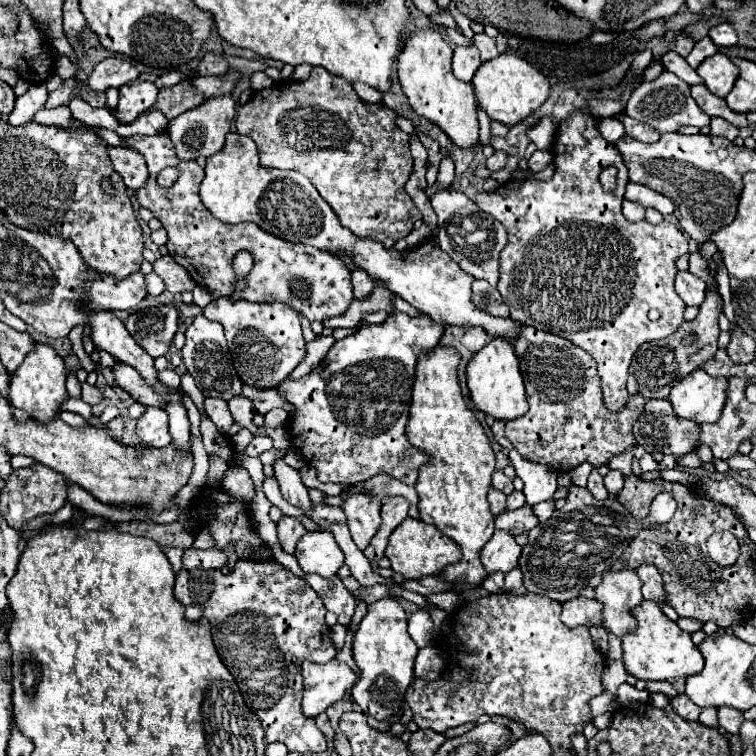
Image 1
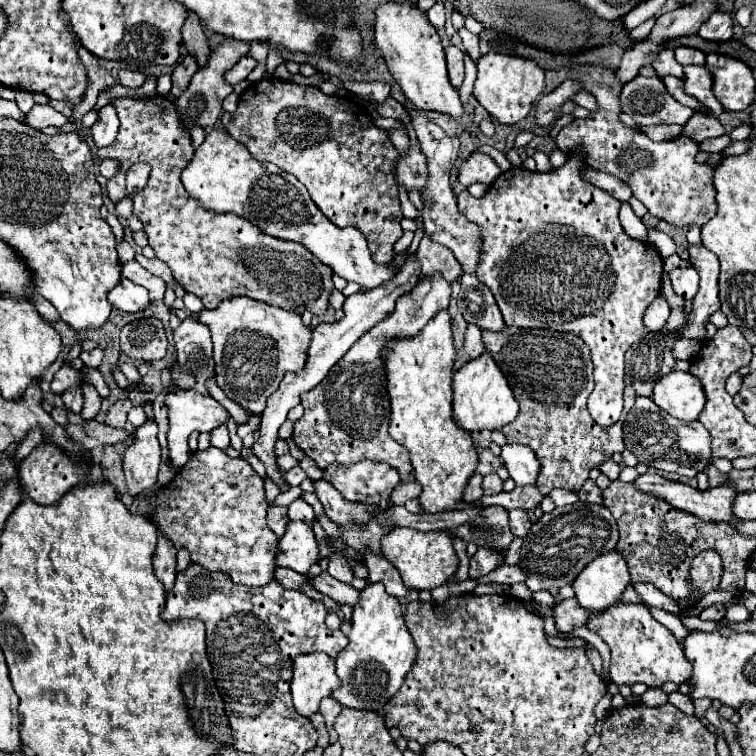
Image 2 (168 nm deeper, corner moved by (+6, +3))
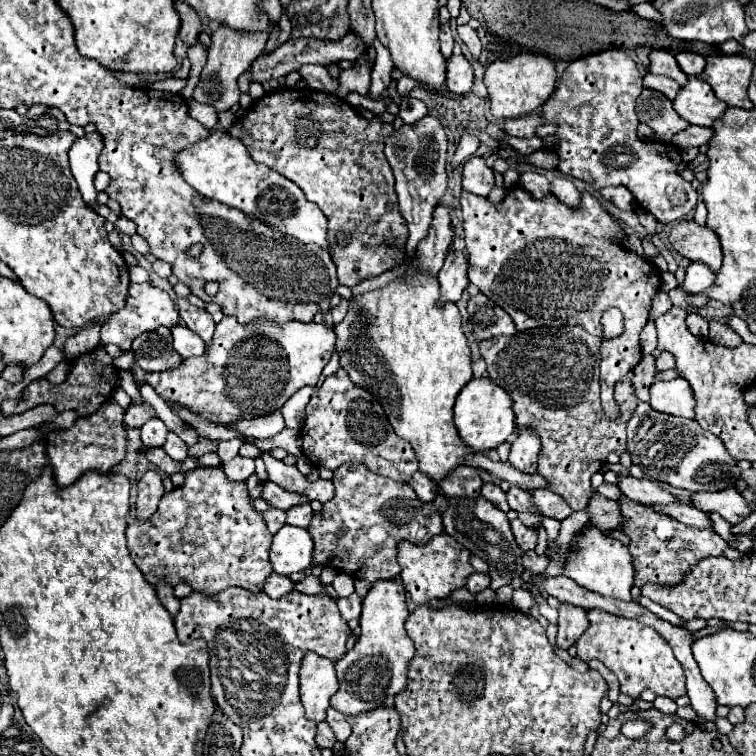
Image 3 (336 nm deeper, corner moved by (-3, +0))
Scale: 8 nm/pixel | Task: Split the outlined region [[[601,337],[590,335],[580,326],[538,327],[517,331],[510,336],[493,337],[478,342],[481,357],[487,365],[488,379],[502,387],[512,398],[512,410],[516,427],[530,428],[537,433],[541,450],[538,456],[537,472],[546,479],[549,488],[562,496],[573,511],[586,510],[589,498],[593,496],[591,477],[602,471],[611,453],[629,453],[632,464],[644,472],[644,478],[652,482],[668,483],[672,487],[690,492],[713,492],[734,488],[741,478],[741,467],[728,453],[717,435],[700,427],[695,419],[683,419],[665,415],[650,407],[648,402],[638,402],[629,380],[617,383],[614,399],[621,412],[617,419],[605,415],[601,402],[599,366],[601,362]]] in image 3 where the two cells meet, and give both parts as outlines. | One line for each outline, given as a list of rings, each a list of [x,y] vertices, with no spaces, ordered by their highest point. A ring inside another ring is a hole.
[[[570,325],[532,328],[517,331],[510,336],[493,337],[478,342],[481,357],[488,367],[487,378],[502,387],[512,398],[516,427],[533,429],[540,439],[537,472],[548,481],[551,491],[562,496],[573,511],[586,510],[589,498],[594,494],[590,487],[590,478],[594,473],[602,471],[607,463],[607,456],[611,453],[623,455],[627,452],[627,424],[632,412],[639,405],[631,383],[624,379],[617,383],[614,396],[620,415],[617,419],[605,415],[599,384],[601,343],[601,337],[590,335],[580,326]]]
[[[639,402],[630,416],[627,424],[627,453],[632,464],[642,469],[645,479],[652,482],[663,481],[672,487],[690,492],[713,492],[734,488],[743,472],[717,435],[700,427],[695,419],[665,415],[652,409],[648,402]]]

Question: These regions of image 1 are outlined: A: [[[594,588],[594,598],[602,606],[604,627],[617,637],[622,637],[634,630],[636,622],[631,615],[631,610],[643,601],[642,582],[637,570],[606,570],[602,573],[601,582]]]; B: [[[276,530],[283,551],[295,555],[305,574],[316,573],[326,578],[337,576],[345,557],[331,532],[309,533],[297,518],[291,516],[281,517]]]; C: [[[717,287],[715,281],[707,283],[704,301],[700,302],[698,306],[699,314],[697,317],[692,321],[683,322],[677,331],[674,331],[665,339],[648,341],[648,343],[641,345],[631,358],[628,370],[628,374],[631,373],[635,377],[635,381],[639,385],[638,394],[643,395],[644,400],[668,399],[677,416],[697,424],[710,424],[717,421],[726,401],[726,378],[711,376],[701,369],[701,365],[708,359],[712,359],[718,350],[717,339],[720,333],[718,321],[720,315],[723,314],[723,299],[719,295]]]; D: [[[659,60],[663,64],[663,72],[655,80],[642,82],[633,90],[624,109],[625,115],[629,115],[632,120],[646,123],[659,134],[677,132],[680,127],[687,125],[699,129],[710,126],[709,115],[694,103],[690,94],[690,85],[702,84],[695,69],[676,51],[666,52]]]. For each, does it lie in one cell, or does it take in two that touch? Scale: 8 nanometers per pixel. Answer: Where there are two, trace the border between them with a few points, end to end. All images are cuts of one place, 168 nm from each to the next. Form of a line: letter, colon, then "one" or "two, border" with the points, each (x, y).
A: one
B: two, border (308, 532), (296, 542), (293, 548), (294, 554)
C: two, border (700, 368), (698, 367), (682, 377), (670, 389), (668, 398)
D: two, border (664, 70), (669, 70), (676, 74), (689, 86)

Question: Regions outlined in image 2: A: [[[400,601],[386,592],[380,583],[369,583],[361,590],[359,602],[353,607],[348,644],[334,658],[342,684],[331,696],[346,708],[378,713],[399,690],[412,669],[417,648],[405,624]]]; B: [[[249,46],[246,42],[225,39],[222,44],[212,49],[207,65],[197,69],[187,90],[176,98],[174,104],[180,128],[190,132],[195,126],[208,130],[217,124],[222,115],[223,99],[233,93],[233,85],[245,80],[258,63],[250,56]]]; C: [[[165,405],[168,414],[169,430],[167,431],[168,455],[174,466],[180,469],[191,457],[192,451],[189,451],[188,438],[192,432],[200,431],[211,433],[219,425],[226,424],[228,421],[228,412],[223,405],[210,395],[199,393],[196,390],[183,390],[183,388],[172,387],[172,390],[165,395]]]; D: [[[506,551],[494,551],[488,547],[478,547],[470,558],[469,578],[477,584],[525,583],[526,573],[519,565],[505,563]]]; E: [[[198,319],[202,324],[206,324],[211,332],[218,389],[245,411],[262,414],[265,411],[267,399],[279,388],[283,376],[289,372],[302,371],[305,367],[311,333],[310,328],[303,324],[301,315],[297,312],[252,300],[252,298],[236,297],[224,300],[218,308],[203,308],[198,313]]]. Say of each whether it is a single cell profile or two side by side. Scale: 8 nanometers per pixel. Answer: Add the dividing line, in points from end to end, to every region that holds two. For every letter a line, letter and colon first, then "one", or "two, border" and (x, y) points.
A: one
B: two, border (248, 53), (243, 55), (223, 75), (223, 78), (232, 85)
C: one
D: two, border (504, 563), (482, 575), (477, 581)
E: one

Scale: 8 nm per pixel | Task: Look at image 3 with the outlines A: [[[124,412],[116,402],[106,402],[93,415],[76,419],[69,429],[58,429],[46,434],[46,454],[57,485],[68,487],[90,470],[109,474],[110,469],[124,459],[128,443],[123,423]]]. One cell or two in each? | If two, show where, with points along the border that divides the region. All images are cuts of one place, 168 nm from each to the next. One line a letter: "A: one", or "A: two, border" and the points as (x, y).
A: one

